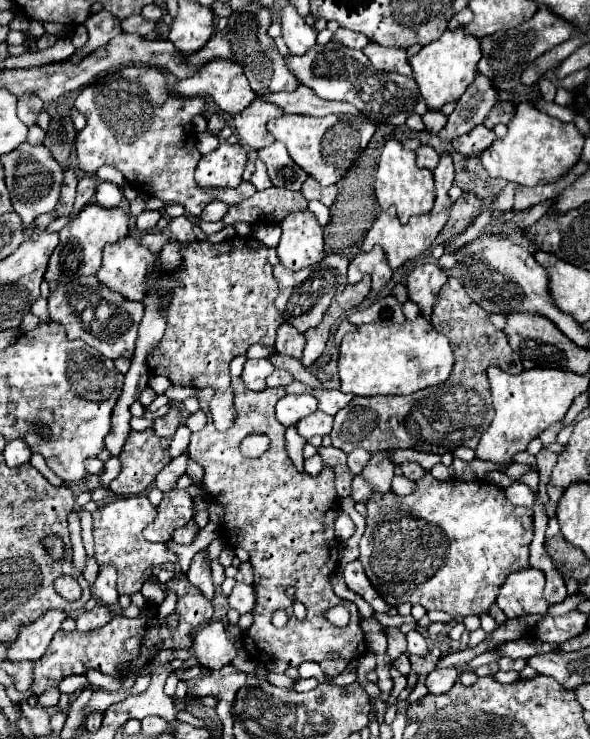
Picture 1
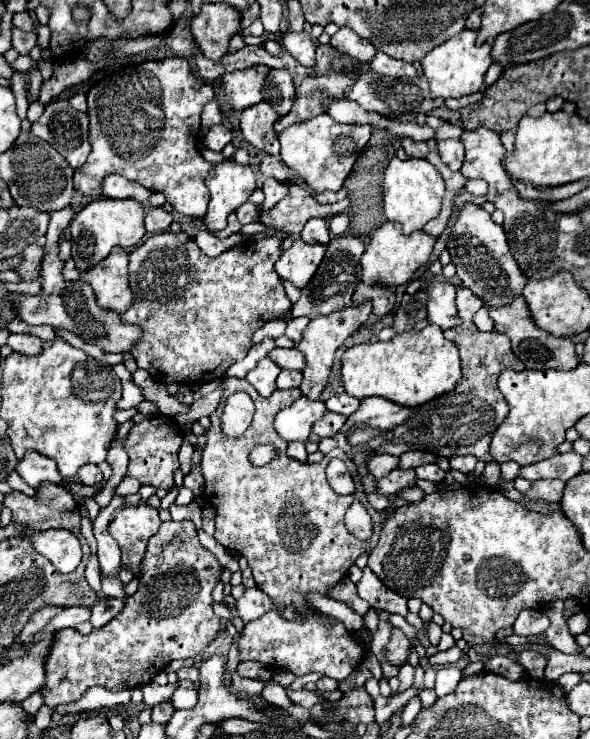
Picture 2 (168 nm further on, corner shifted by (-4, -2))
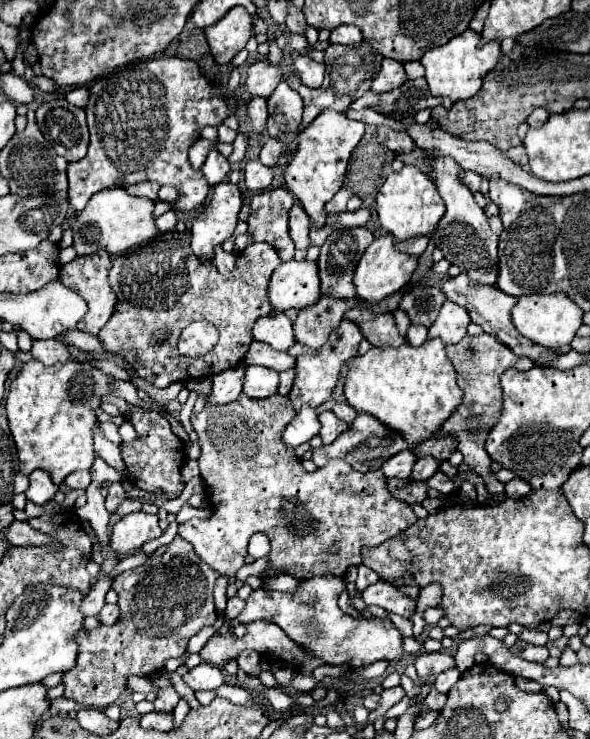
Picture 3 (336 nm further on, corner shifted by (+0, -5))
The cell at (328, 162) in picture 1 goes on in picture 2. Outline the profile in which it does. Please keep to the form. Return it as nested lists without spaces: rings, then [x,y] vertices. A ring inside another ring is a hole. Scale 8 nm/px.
[[[322,113],[314,119],[294,123],[278,135],[282,145],[280,157],[288,167],[298,171],[300,179],[306,181],[310,189],[338,191],[344,179],[350,175],[352,165],[356,163],[370,135],[372,135],[370,125],[342,125],[342,123],[336,123],[332,117],[328,117],[326,113]]]

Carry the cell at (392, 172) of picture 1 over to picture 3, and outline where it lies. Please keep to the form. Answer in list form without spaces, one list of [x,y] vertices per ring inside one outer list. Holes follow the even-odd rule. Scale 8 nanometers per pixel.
[[[404,166],[400,172],[390,174],[376,196],[376,210],[384,230],[388,230],[396,240],[408,240],[416,236],[430,236],[444,214],[444,202],[434,188],[430,176],[426,176],[416,166]]]

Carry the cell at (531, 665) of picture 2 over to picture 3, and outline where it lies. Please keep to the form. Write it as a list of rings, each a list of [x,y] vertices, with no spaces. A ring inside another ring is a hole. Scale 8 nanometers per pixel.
[[[516,640],[516,644],[510,648],[510,652],[514,652],[514,656],[524,658],[528,662],[546,662],[548,658],[548,648],[546,646],[534,646],[522,640]]]

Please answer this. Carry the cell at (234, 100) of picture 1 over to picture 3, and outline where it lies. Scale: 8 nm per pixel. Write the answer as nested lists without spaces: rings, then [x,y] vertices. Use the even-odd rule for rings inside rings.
[[[254,62],[248,68],[248,78],[246,78],[246,92],[250,98],[254,96],[264,96],[268,98],[274,88],[284,80],[284,74],[278,66],[272,66],[270,62]]]

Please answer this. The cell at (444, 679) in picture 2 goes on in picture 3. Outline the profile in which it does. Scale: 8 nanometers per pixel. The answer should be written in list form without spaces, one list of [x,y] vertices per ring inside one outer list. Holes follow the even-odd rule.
[[[452,668],[452,670],[444,670],[442,674],[438,674],[438,678],[436,678],[436,688],[440,690],[440,692],[448,692],[456,682],[458,682],[458,678],[460,678],[460,672],[456,670],[456,668]]]

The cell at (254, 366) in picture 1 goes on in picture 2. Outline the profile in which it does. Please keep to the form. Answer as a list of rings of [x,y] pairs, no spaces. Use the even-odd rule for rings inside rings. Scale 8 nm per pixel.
[[[268,357],[260,359],[258,365],[246,375],[246,381],[250,381],[254,385],[254,389],[262,395],[262,397],[268,397],[274,393],[276,389],[276,377],[278,377],[280,369],[276,367],[276,363]]]

